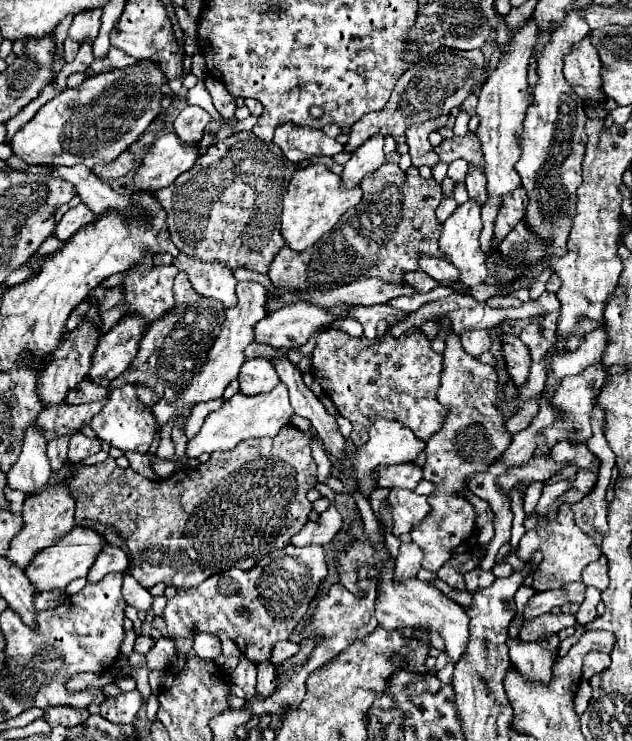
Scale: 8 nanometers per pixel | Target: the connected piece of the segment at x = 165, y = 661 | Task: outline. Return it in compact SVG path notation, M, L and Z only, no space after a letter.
M163 636L147 654L147 666L149 670L167 670L171 660L175 660L175 644L171 644L171 638Z

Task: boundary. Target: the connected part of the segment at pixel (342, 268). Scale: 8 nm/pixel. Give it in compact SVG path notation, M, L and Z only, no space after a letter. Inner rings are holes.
M385 162L379 170L367 174L361 182L363 188L363 204L351 208L345 212L345 216L339 220L339 224L327 232L327 236L319 238L311 248L303 252L291 252L291 248L283 246L275 260L269 266L267 276L271 278L271 284L283 292L283 300L267 300L265 310L275 312L275 308L281 308L283 304L295 302L295 296L287 296L287 292L307 292L311 288L339 288L339 284L351 284L351 280L361 278L383 278L391 282L401 282L401 274L407 270L421 270L419 258L423 252L427 256L443 256L439 252L439 232L441 224L435 216L435 208L439 206L443 192L441 184L435 178L423 180L419 176L417 168L401 170L399 164Z

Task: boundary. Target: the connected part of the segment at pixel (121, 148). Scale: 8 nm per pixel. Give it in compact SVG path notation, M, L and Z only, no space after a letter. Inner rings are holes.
M139 60L127 68L95 74L77 88L67 88L49 100L31 122L27 122L11 140L13 154L27 164L75 166L107 164L123 154L159 116L165 72L151 60Z

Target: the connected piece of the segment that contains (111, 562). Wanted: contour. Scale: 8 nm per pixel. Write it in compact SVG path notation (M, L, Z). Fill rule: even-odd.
M103 546L93 568L87 572L87 582L99 582L109 572L125 572L129 568L127 554L119 546Z

